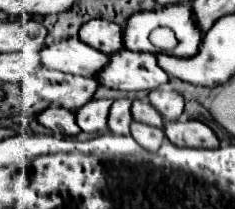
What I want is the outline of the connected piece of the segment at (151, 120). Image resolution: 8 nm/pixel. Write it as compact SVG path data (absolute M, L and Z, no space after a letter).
M135 100L131 112L133 112L133 120L137 120L137 122L149 124L149 126L157 126L157 128L163 126L163 118L161 118L161 114L159 114L149 102Z

